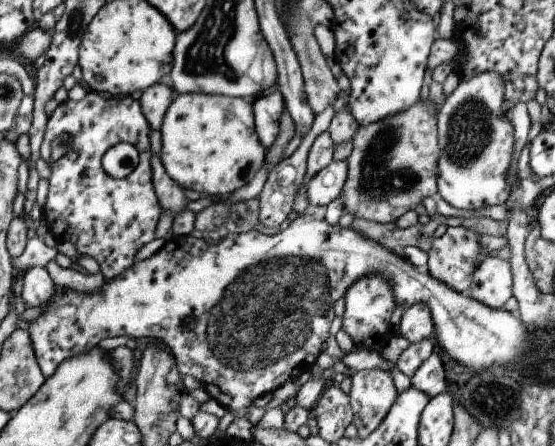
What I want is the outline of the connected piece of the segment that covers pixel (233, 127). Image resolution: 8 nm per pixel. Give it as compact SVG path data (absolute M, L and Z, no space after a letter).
M180 94L176 95L174 101L170 104L170 107L165 113L163 124L160 129L162 137L162 150L160 153L160 159L163 161L163 165L168 172L168 175L178 184L182 189L191 189L192 191L198 191L202 196L218 195L232 195L238 188L244 187L247 183L252 181L252 178L262 169L265 163L266 149L263 143L259 140L256 128L253 112L252 100L239 97L228 97L220 94Z

